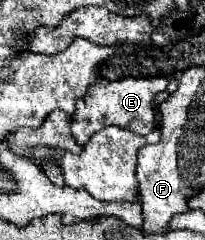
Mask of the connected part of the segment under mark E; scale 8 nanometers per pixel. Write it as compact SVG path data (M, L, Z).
M152 77L152 79L118 79L118 81L96 81L88 87L86 95L76 101L76 111L72 115L72 135L78 145L84 145L90 135L96 131L108 127L108 125L118 125L130 131L136 131L138 135L146 135L154 127L154 109L152 101L154 95L164 91L168 85L166 77Z

